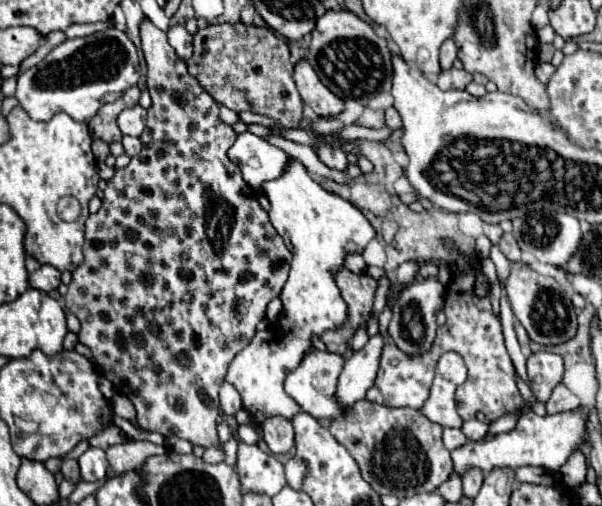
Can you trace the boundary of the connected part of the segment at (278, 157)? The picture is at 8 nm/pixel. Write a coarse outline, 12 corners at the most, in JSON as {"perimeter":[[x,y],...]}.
{"perimeter":[[250,131],[238,135],[230,159],[254,191],[278,179],[292,161]]}

